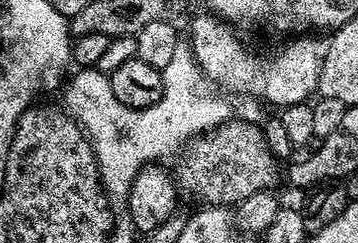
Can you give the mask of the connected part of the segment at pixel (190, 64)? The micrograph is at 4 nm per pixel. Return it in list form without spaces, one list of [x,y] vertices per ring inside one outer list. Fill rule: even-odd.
[[[182,36],[176,42],[171,62],[162,70],[162,96],[156,104],[149,105],[148,108],[134,109],[121,104],[120,100],[113,95],[109,75],[97,67],[81,67],[74,73],[76,74],[69,77],[64,88],[64,91],[66,90],[64,104],[70,116],[86,131],[94,154],[97,156],[98,173],[103,189],[109,199],[116,204],[127,201],[135,177],[145,165],[164,160],[162,158],[174,153],[177,155],[191,138],[208,134],[223,122],[229,121],[231,117],[227,102],[206,88],[206,77],[194,58],[193,46],[190,45],[189,39]]]

